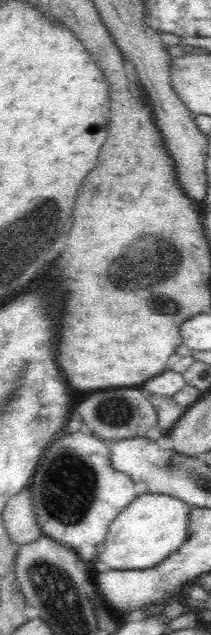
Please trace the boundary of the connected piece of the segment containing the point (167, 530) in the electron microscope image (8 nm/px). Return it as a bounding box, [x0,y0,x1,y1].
[90,495,192,571]

